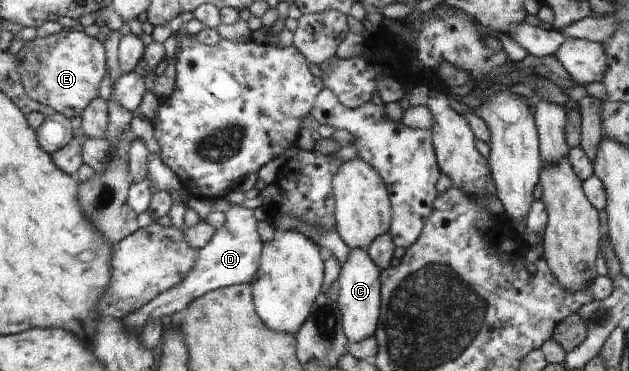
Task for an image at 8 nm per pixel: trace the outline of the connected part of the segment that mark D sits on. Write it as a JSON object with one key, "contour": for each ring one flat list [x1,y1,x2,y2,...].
{"contour":[[233,205,225,213,225,224,210,238,210,241,199,249,197,263,192,273,183,282,173,288,158,294,152,302,142,306,132,314,128,314,123,323,131,330,132,336,138,337,144,324,149,319,164,317,164,315,179,314,189,304,205,293,238,284,250,284,257,276,264,242,258,235,258,219,253,210]]}

